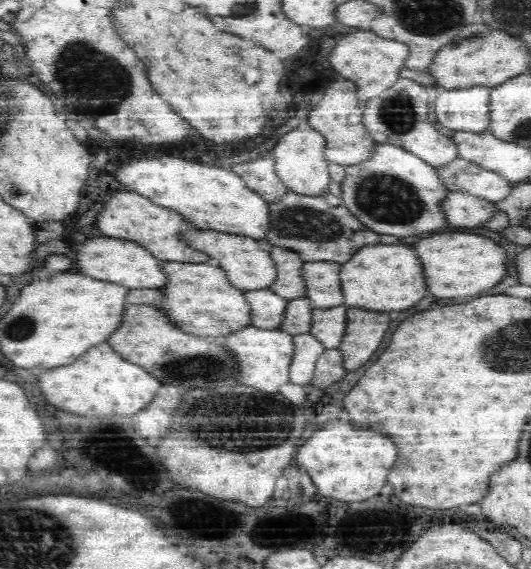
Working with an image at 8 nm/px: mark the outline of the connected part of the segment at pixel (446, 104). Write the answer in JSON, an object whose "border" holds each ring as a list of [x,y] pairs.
{"border":[[[489,87],[438,88],[438,91],[438,97],[431,104],[431,112],[439,128],[448,133],[458,130],[480,133],[488,130]]]}

